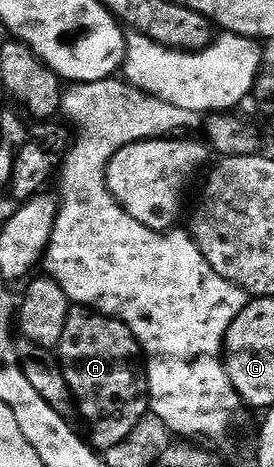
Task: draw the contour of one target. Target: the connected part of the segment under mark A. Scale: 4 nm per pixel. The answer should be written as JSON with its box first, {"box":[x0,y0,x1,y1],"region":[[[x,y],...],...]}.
{"box":[57,307,149,450],"region":[[[72,307],[65,322],[65,334],[61,334],[57,359],[77,412],[83,415],[91,431],[91,447],[104,450],[126,445],[133,428],[149,412],[145,357],[129,326],[92,308]]]}

